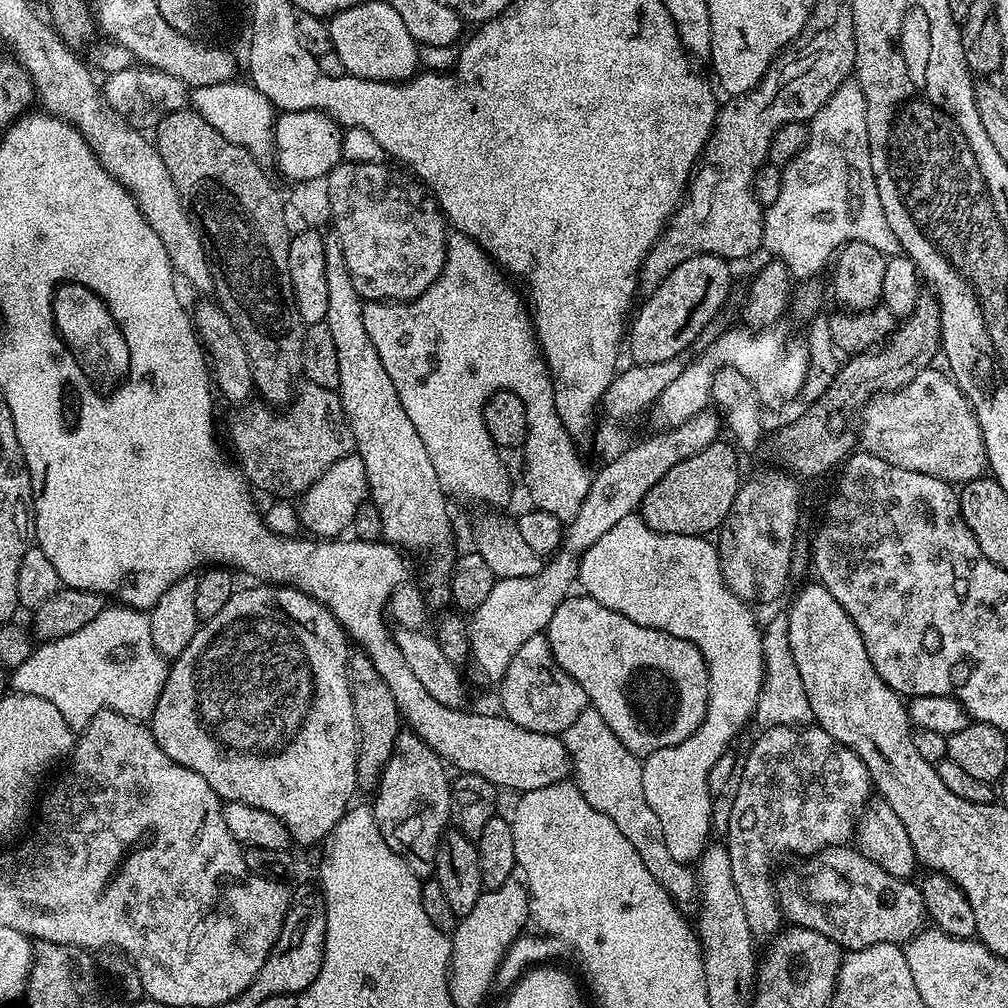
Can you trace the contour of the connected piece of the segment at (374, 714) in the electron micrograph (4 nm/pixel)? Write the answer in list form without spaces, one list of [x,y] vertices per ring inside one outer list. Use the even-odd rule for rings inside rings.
[[[356,650],[349,655],[348,685],[356,719],[356,787],[372,790],[380,783],[386,762],[392,757],[394,742],[402,730],[400,711],[394,702],[394,694],[390,694],[390,686],[386,686],[382,674],[374,670],[374,662],[370,662],[363,651]]]

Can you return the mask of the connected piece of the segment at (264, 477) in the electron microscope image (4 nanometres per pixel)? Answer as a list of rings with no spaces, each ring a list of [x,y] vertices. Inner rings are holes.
[[[304,382],[299,385],[298,396],[299,392],[300,400],[293,399],[287,405],[288,412],[281,416],[268,408],[260,408],[257,412],[238,413],[232,424],[232,444],[236,447],[237,456],[235,459],[239,467],[243,468],[249,485],[257,493],[269,492],[269,497],[272,498],[291,497],[292,492],[304,493],[342,454],[337,436],[328,432],[334,419],[336,432],[340,435],[341,442],[348,447],[345,449],[355,449],[356,439],[352,437],[348,419],[344,417],[340,403],[333,403],[332,409],[327,408],[329,389]],[[316,432],[328,433],[325,436],[316,436]]]

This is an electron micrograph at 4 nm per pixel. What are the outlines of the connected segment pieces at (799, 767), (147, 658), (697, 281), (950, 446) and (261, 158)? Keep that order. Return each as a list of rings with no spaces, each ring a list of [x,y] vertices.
[[[777,724],[774,728],[764,728],[761,733],[753,742],[748,757],[742,760],[731,793],[726,847],[730,854],[730,871],[734,873],[734,886],[738,886],[738,898],[742,898],[742,910],[746,910],[746,922],[750,922],[753,933],[776,934],[782,928],[782,909],[777,885],[772,885],[772,863],[791,852],[812,858],[829,846],[847,845],[851,841],[848,839],[854,836],[854,818],[859,817],[869,803],[874,785],[862,758],[858,758],[852,748],[830,738],[830,734],[818,726]]]
[[[115,607],[103,608],[98,618],[94,618],[94,622],[86,622],[82,630],[74,630],[72,634],[33,647],[30,658],[26,658],[22,666],[11,669],[11,687],[19,694],[34,694],[38,698],[46,698],[46,702],[54,702],[54,706],[58,706],[62,713],[62,718],[66,718],[73,730],[87,728],[94,714],[105,710],[120,712],[123,716],[131,716],[138,721],[151,717],[158,694],[168,677],[169,665],[154,646],[148,612],[139,608]]]
[[[692,256],[682,266],[675,268],[654,291],[647,293],[644,305],[635,313],[626,332],[626,352],[633,364],[666,362],[678,354],[689,351],[695,345],[698,334],[712,320],[721,315],[720,307],[728,300],[728,291],[732,288],[732,272],[729,261],[721,256]]]
[[[936,366],[928,367],[922,370],[916,378],[905,388],[898,389],[892,392],[881,392],[875,394],[869,401],[867,401],[860,414],[860,422],[862,418],[862,426],[860,425],[860,442],[865,451],[874,454],[875,457],[882,458],[882,462],[890,462],[894,466],[902,466],[906,470],[918,470],[922,474],[930,474],[939,480],[946,480],[953,486],[963,486],[969,484],[971,480],[977,480],[979,476],[985,475],[988,468],[988,455],[986,454],[986,446],[984,445],[984,435],[980,429],[980,423],[972,410],[972,405],[968,403],[968,399],[964,397],[964,392],[957,386],[955,380],[947,371],[939,370]]]
[[[235,80],[191,88],[188,91],[187,105],[191,111],[210,123],[214,130],[218,130],[228,142],[246,149],[262,166],[273,161],[276,109],[250,82]]]

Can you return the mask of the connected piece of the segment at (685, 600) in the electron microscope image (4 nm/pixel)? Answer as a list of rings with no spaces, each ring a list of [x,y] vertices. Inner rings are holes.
[[[639,514],[622,518],[622,522],[618,522],[618,526],[606,530],[606,534],[602,534],[602,538],[598,538],[598,542],[594,542],[594,546],[590,546],[584,552],[583,556],[580,557],[578,584],[579,587],[584,587],[583,591],[591,596],[593,600],[602,602],[602,606],[630,618],[630,622],[638,622],[638,626],[657,628],[666,634],[674,634],[674,638],[688,640],[699,650],[705,664],[708,666],[708,709],[704,715],[704,721],[698,726],[698,730],[694,730],[694,734],[690,734],[690,738],[686,742],[678,742],[678,746],[659,748],[654,754],[645,756],[642,760],[644,766],[642,770],[642,790],[646,794],[646,802],[650,806],[650,810],[654,810],[654,814],[658,814],[658,822],[662,822],[662,838],[666,838],[666,850],[670,850],[670,854],[678,862],[689,866],[695,865],[699,861],[700,855],[704,853],[704,849],[708,847],[710,843],[708,835],[712,832],[712,800],[714,800],[714,793],[712,793],[708,785],[708,772],[714,768],[714,762],[718,762],[718,758],[729,751],[728,743],[735,738],[736,732],[742,731],[747,726],[748,720],[750,724],[750,721],[756,715],[758,698],[764,685],[764,637],[761,625],[759,623],[756,625],[756,616],[751,612],[753,609],[728,588],[727,582],[724,581],[720,551],[711,539],[702,536],[679,536],[678,534],[655,532]]]

